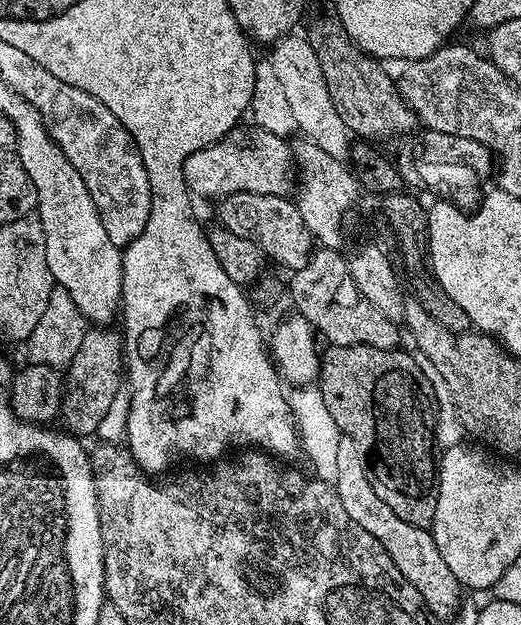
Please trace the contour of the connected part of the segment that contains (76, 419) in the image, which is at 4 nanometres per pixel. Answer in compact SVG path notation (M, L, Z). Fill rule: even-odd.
M114 328L87 329L76 356L64 370L64 397L60 411L60 422L69 433L75 436L94 434L98 425L110 414L118 389L124 386L124 338Z

